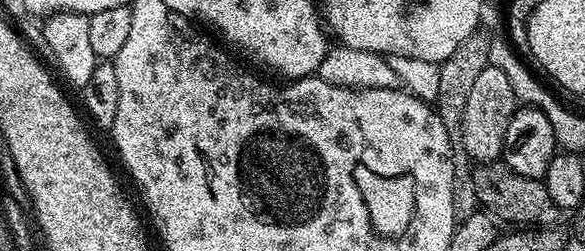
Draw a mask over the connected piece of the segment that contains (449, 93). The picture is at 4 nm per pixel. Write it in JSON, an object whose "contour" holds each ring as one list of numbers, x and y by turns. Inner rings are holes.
{"contour":[[478,30,460,43,455,52,442,61,439,66,439,92,433,106,444,129,447,130,450,145,450,160,453,164,453,198,452,214,456,225,462,224,471,218,471,214,478,211,475,184,472,180,473,166,462,144,462,118,464,107,467,104,468,95,471,94,473,83,479,78,479,74,489,66,489,37,488,33]]}

